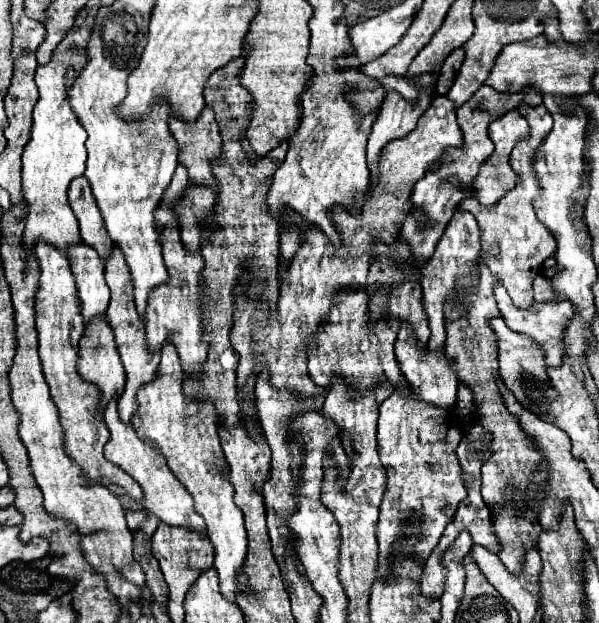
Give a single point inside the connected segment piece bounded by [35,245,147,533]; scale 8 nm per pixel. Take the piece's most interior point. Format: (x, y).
(59, 328)

